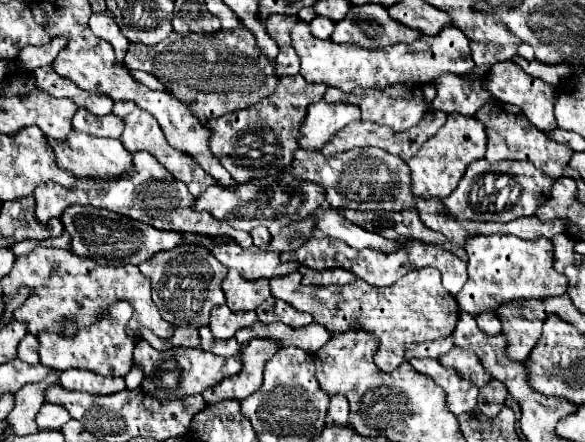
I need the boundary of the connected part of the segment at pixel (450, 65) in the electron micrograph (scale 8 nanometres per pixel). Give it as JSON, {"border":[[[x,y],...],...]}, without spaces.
{"border":[[[298,22],[292,28],[292,46],[296,48],[302,70],[300,74],[306,82],[312,84],[326,84],[340,88],[344,92],[352,92],[354,88],[388,88],[392,84],[426,84],[442,74],[466,74],[474,68],[468,38],[456,26],[446,26],[436,36],[420,36],[414,44],[396,44],[388,48],[366,50],[352,44],[336,44],[332,40],[320,40],[312,36],[306,22]]]}

